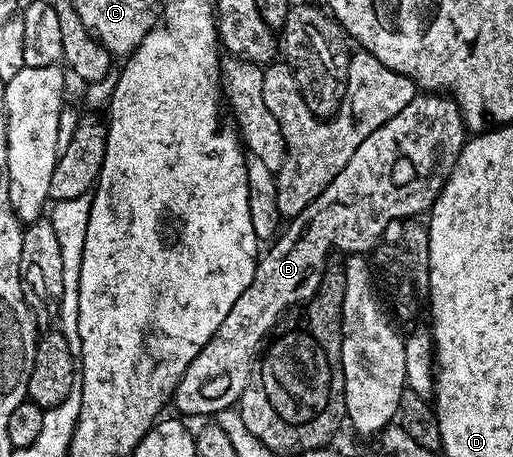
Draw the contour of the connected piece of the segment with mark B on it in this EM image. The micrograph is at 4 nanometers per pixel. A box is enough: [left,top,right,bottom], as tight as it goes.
[172,92,467,416]

